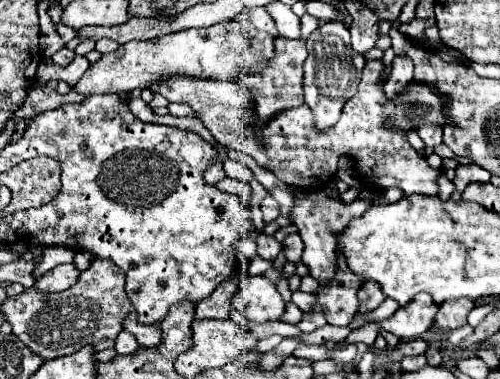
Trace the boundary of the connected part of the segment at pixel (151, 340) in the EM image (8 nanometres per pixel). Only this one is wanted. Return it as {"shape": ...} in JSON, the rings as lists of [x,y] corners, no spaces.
{"shape":[[[131,312],[125,318],[123,328],[129,330],[137,338],[139,346],[143,346],[143,348],[151,348],[151,346],[157,346],[161,342],[161,328],[153,326],[153,324],[139,324],[135,312]]]}

